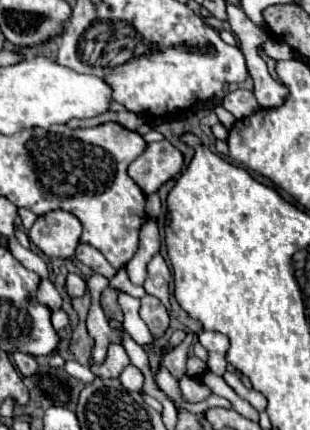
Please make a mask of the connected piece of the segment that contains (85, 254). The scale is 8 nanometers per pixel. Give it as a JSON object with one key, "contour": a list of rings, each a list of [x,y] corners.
{"contour":[[[80,244],[80,246],[78,246],[76,258],[78,258],[80,262],[84,262],[86,266],[90,266],[96,274],[102,274],[102,276],[106,276],[106,278],[112,278],[112,276],[116,274],[116,268],[112,268],[112,266],[108,264],[108,260],[106,260],[96,248],[92,248],[92,246],[88,246],[88,244]]]}

